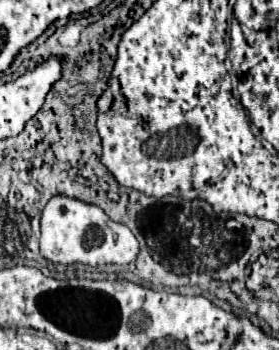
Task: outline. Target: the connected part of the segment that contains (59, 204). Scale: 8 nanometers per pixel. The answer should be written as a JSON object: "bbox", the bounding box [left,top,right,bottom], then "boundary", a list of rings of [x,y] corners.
{"bbox":[41,197,139,265],"boundary":[[[51,197],[41,217],[41,255],[51,263],[71,265],[129,265],[139,255],[139,241],[127,225],[111,221],[103,209],[71,197]]]}

